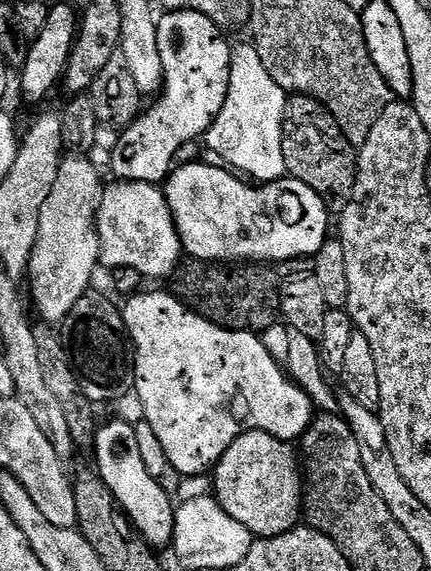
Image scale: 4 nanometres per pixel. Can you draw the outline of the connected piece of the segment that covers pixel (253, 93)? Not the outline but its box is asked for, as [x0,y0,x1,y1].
[204,44,288,183]

